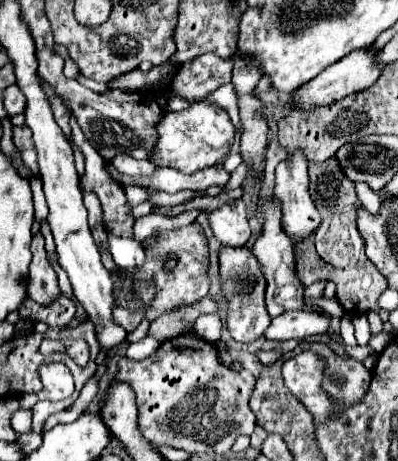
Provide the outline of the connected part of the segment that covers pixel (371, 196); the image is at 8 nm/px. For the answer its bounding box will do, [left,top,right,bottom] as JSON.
[355,183,380,214]

